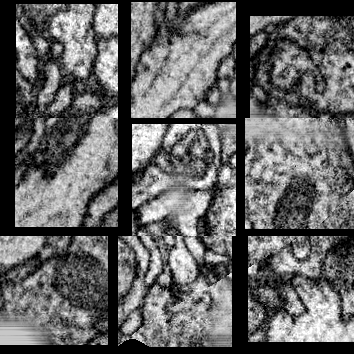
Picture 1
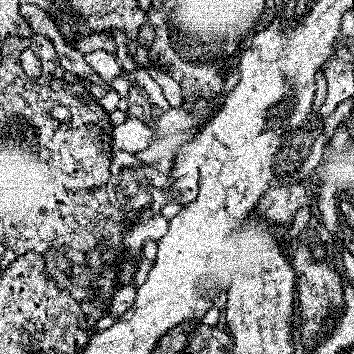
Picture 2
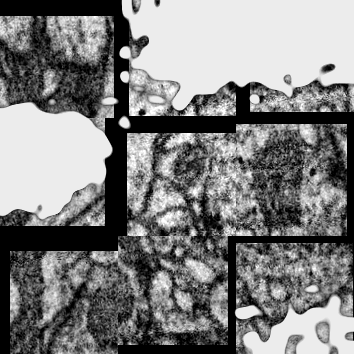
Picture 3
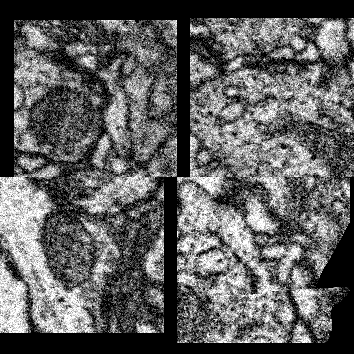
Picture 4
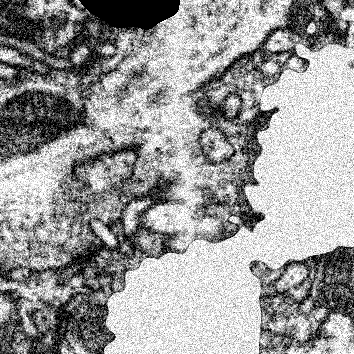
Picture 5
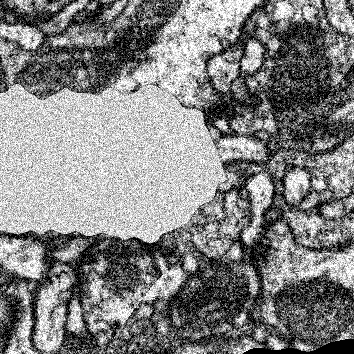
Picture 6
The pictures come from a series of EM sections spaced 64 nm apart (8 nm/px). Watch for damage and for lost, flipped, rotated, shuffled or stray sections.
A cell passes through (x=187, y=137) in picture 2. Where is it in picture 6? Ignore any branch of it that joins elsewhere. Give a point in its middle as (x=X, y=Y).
(x=226, y=149)

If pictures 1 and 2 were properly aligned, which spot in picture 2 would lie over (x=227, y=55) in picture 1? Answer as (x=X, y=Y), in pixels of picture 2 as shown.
(x=149, y=271)

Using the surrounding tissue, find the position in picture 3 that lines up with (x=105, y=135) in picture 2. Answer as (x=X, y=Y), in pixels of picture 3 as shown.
(x=211, y=219)

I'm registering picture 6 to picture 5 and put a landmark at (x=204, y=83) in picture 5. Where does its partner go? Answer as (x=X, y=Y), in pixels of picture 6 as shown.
(x=225, y=36)

